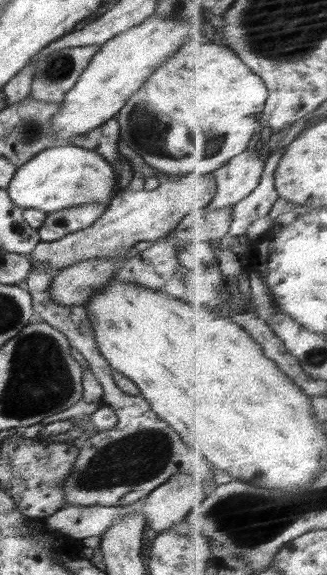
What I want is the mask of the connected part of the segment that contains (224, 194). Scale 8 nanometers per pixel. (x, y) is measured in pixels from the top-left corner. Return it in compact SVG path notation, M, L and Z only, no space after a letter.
M260 146L251 147L242 156L231 160L215 172L219 191L211 203L211 208L234 206L245 197L249 197L261 183L265 173L265 163Z

